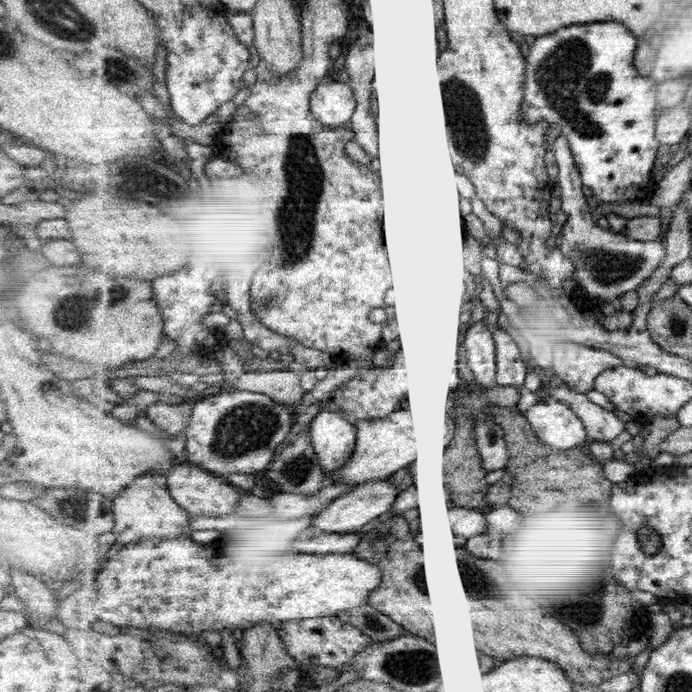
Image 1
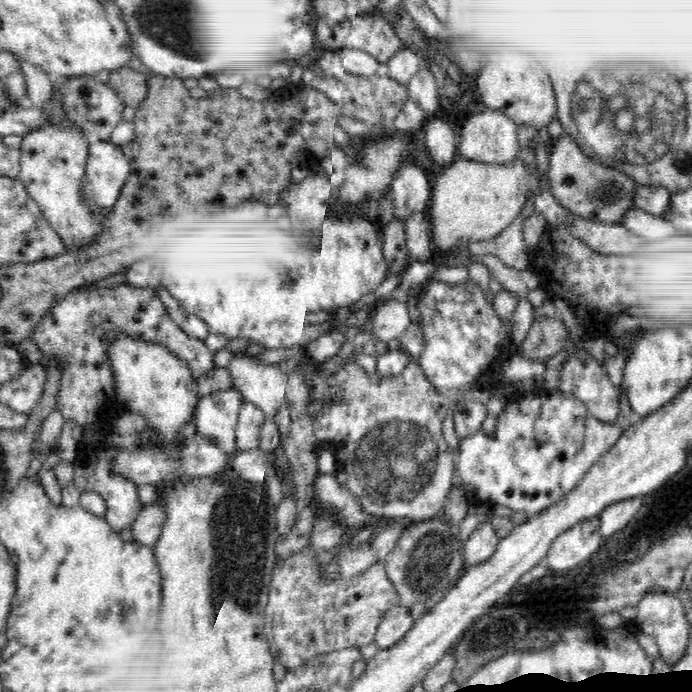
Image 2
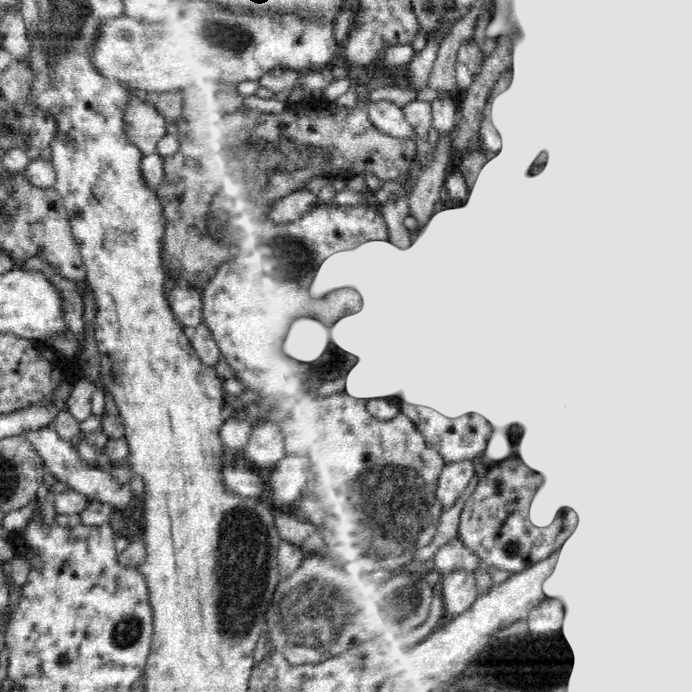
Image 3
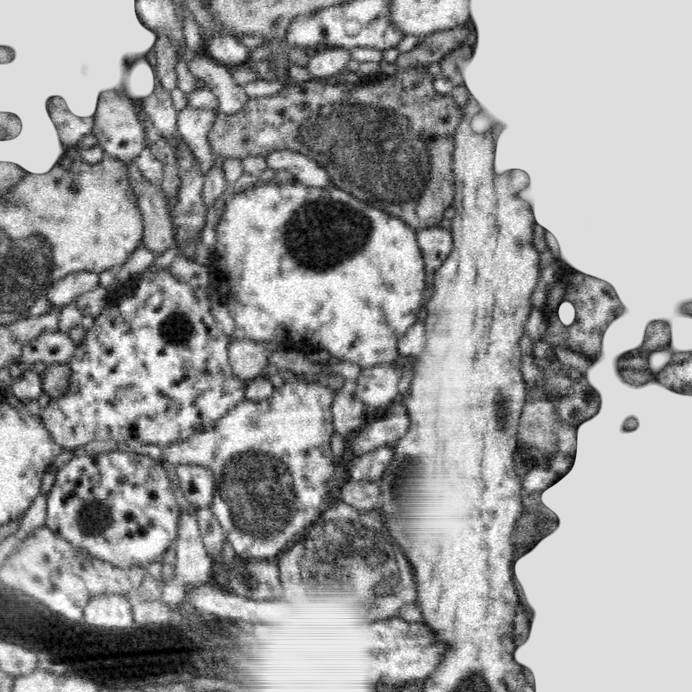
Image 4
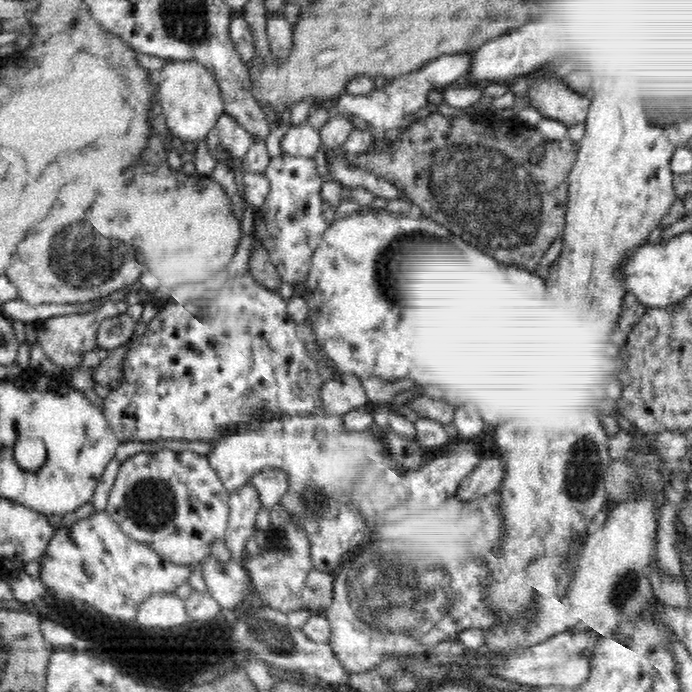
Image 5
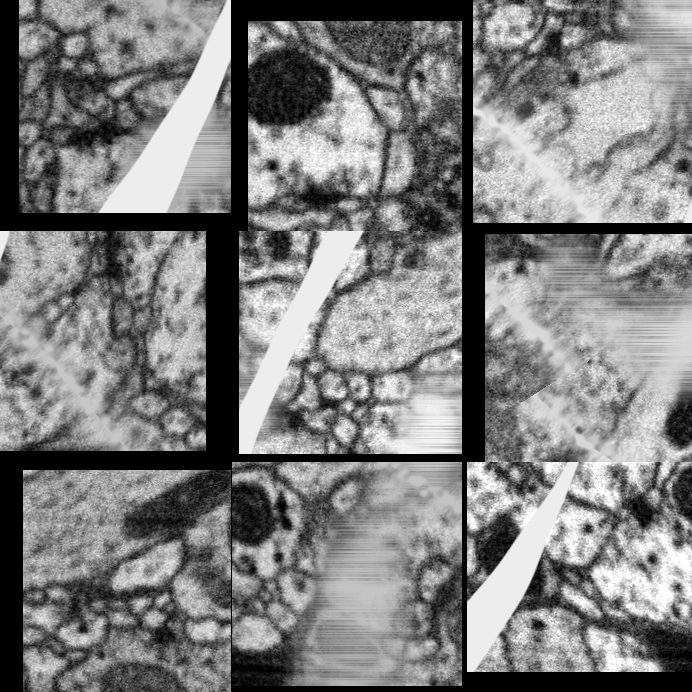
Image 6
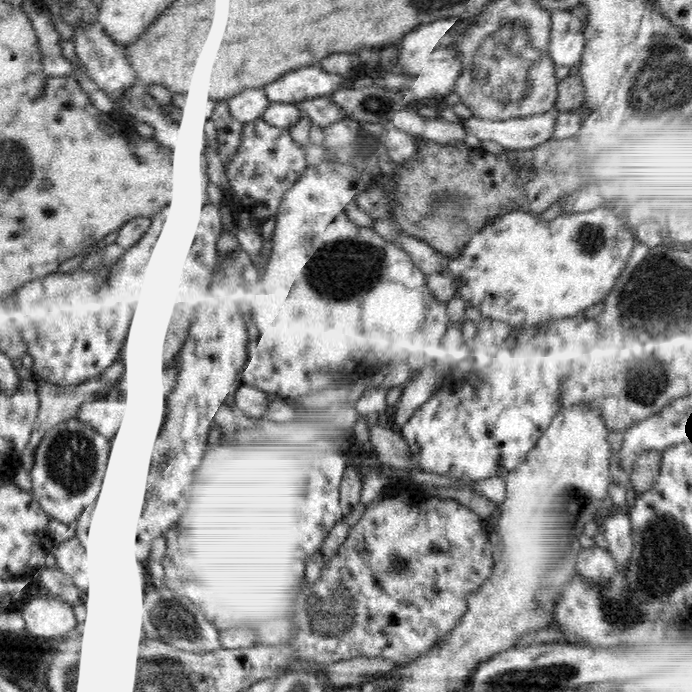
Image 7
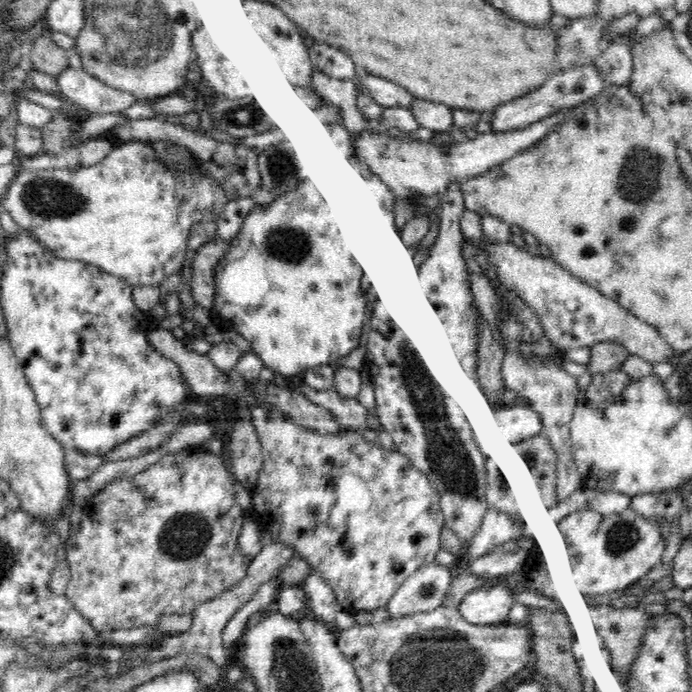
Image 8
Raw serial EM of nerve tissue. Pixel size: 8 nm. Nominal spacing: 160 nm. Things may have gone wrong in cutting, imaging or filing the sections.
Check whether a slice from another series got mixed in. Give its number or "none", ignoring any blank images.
1

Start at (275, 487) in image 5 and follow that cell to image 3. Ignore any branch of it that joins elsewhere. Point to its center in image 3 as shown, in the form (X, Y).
(457, 475)

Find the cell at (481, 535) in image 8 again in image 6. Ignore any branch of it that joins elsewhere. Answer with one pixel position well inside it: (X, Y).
(299, 593)

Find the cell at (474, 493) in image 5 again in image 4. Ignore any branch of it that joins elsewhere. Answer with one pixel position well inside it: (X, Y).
(369, 467)

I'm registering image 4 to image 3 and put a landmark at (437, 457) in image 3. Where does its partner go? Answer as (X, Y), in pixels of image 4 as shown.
(200, 452)

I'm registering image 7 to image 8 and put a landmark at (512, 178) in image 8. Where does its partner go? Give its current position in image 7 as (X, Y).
(139, 162)

